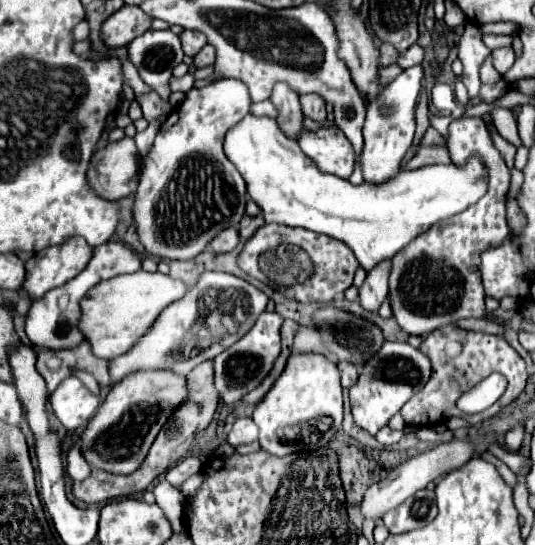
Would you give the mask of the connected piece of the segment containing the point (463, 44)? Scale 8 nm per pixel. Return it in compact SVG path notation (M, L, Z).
M465 22L465 30L461 34L461 40L459 40L459 58L463 62L463 72L461 72L461 78L463 78L463 84L467 86L467 92L469 92L469 102L473 98L477 98L479 94L479 86L481 86L481 80L479 80L479 68L485 60L487 54L491 54L491 50L483 44L481 40L481 30L475 22Z

